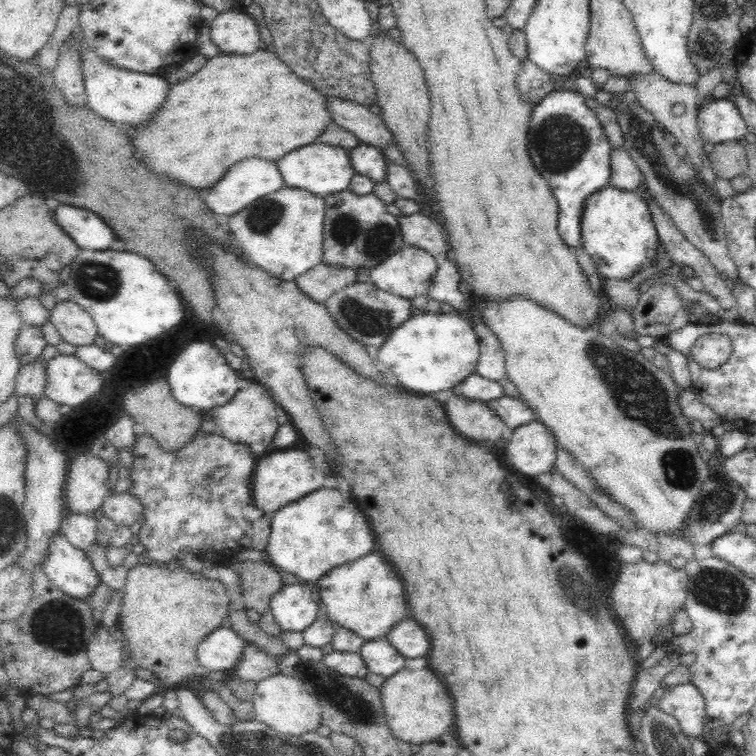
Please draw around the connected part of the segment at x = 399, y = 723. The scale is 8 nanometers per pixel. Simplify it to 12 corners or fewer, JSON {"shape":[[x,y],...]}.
{"shape":[[430,666],[379,689],[388,729],[422,746],[453,731],[453,699]]}

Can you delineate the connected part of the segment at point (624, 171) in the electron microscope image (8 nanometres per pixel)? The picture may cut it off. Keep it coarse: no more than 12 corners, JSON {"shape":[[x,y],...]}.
{"shape":[[610,144],[610,182],[636,191],[642,175],[632,157]]}

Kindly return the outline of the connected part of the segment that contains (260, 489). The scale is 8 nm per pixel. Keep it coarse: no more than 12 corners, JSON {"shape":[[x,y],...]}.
{"shape":[[302,450],[257,460],[253,513],[274,514],[323,487]]}

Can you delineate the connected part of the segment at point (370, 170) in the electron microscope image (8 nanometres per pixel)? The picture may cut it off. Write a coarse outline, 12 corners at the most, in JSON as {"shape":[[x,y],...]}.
{"shape":[[359,142],[349,149],[354,174],[385,180],[379,147]]}

